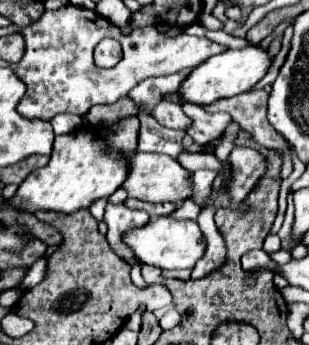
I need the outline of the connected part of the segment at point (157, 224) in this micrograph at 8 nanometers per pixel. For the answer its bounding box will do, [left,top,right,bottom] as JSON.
[122,217,204,269]

